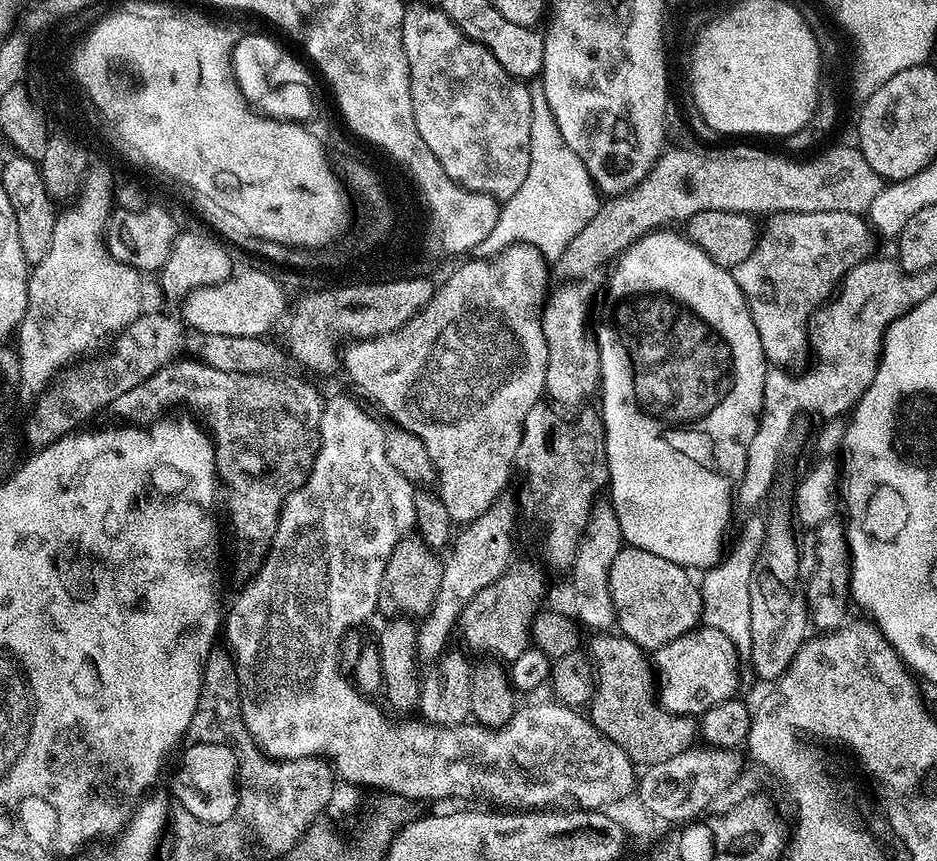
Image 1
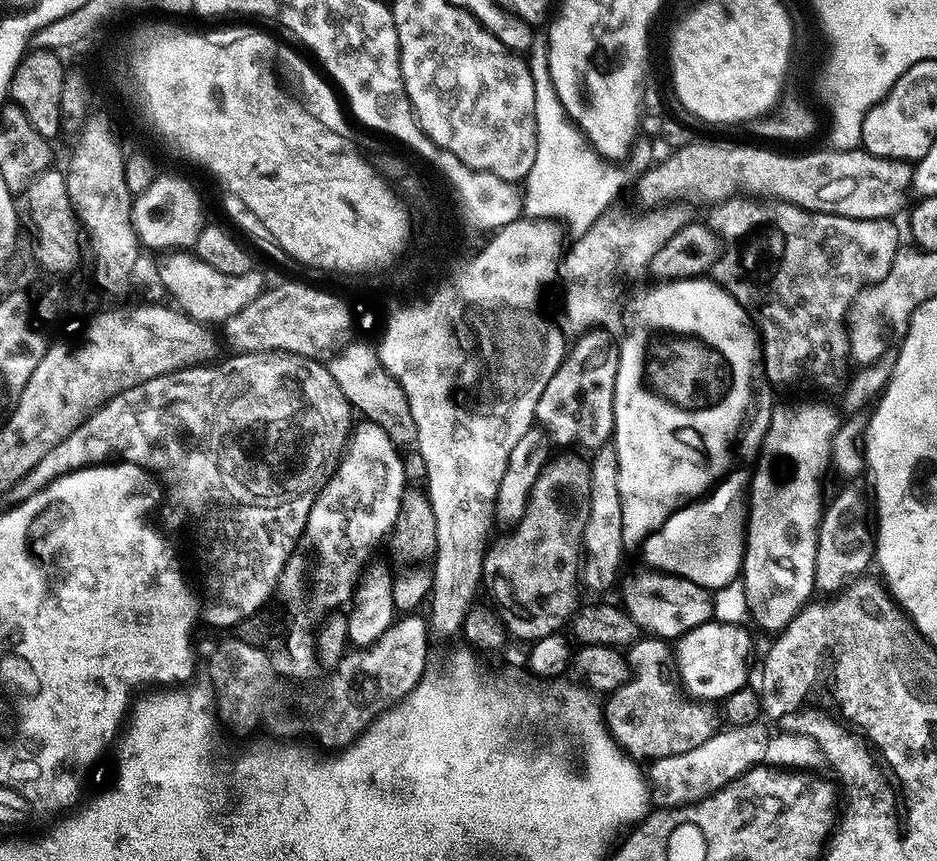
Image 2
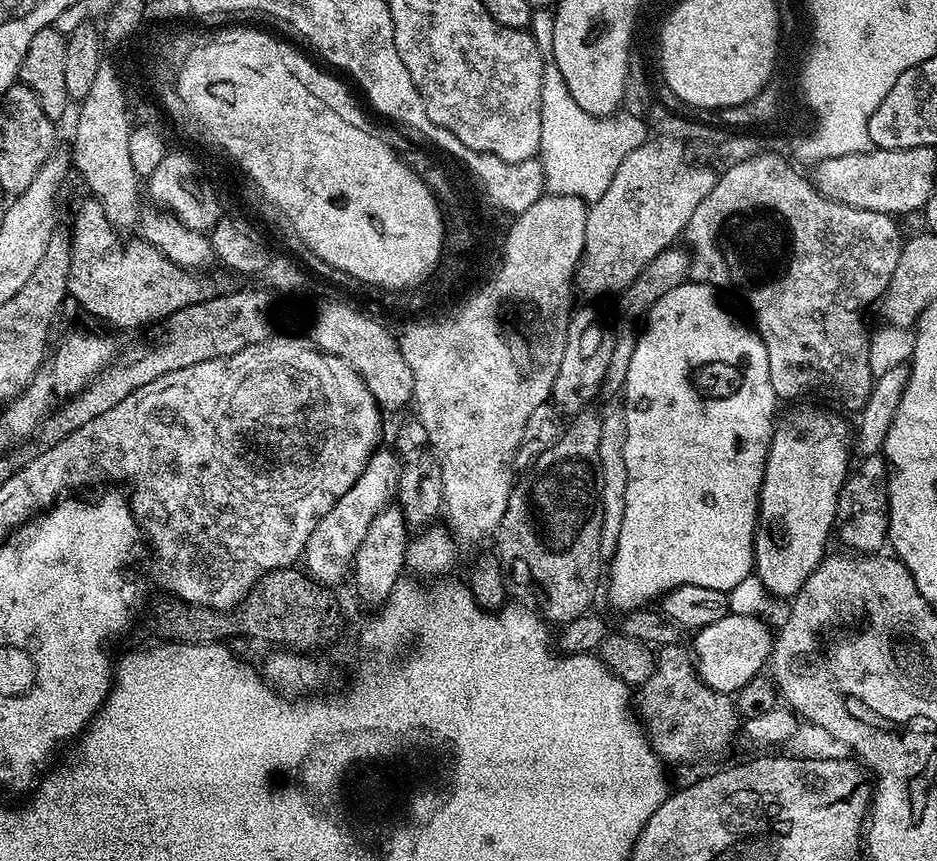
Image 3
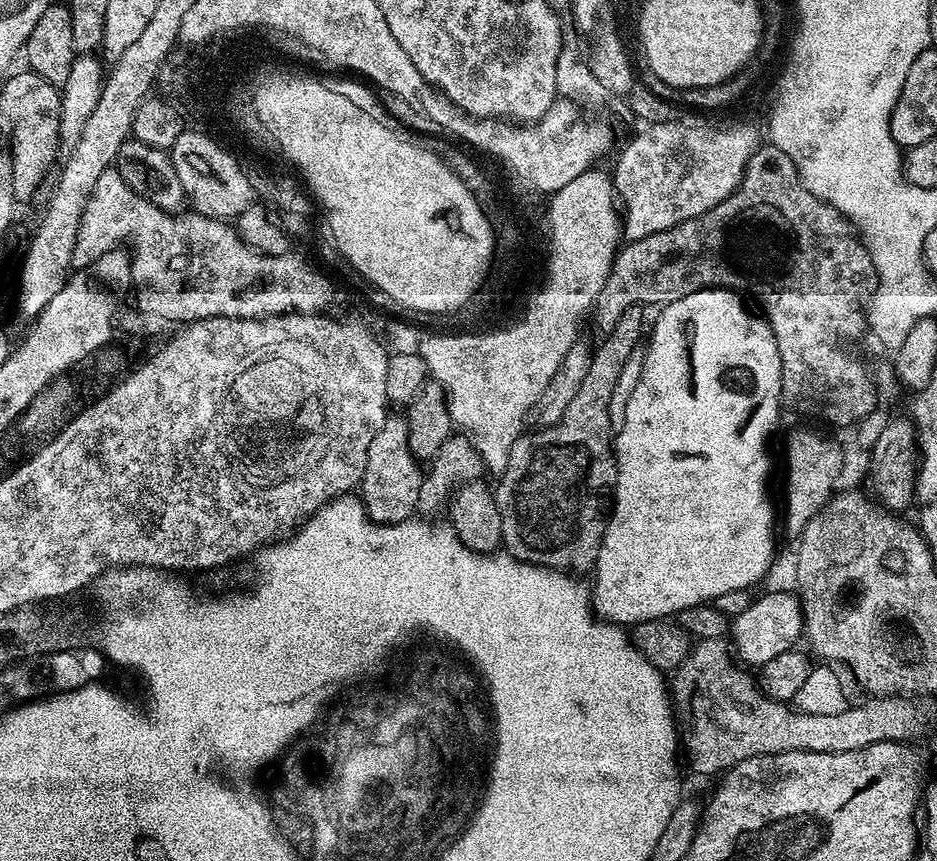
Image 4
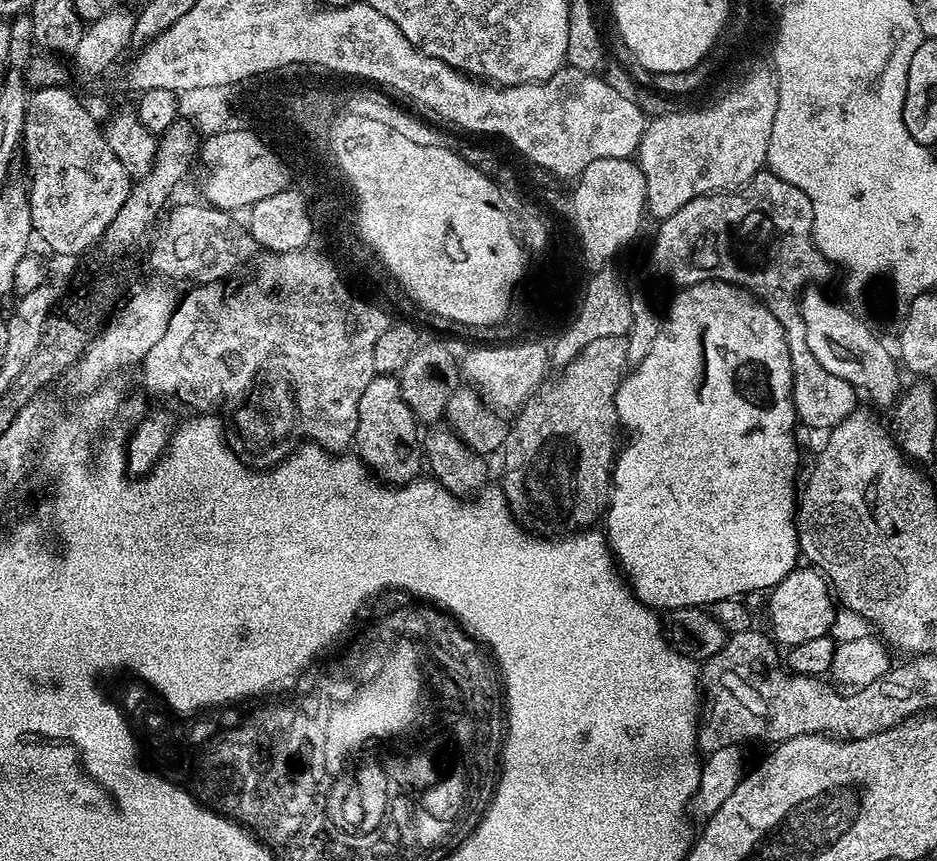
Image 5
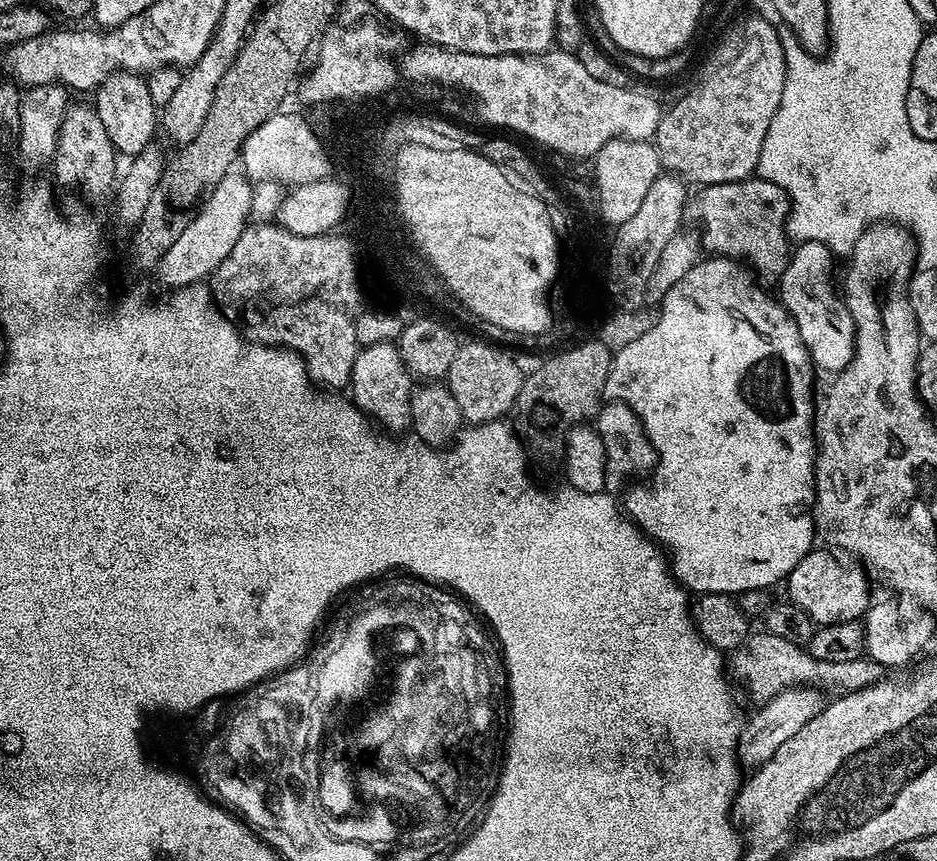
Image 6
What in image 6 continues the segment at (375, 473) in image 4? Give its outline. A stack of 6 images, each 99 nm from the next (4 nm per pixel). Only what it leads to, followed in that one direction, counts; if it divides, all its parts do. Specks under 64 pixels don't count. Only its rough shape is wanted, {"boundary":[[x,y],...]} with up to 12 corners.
{"boundary":[[395,343],[361,347],[350,396],[381,429],[412,424],[414,377]]}

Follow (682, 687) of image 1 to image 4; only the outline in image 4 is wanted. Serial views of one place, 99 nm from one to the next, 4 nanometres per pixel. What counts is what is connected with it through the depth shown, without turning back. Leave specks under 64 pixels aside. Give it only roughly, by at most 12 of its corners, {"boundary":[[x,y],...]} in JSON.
{"boundary":[[757,595],[730,624],[741,665],[762,666],[801,639],[799,595]]}

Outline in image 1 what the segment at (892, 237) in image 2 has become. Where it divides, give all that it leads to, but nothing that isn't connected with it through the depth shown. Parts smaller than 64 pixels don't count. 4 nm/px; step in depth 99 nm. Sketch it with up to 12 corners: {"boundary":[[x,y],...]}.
{"boundary":[[777,212],[734,275],[765,361],[809,351],[812,313],[873,233],[854,212]]}

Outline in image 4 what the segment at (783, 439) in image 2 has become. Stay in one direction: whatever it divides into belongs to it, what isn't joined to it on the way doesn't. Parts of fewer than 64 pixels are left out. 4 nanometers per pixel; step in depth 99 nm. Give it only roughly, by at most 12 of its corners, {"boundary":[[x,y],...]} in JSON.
{"boundary":[[812,428],[784,444],[782,524],[800,533],[837,491],[844,456]]}

